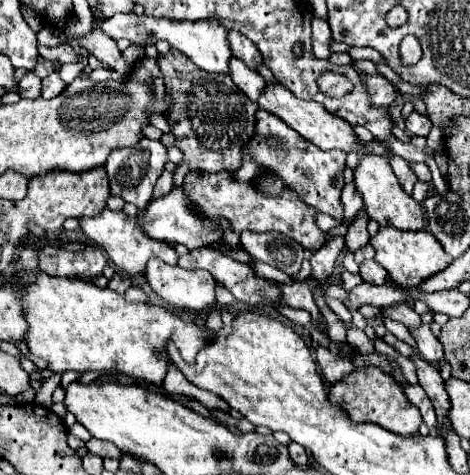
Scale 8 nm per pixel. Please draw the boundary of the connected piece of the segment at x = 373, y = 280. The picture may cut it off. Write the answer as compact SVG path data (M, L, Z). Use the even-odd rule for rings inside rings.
M365 260L361 264L361 272L359 274L369 284L385 284L385 280L387 280L387 270L381 264L377 264L375 260Z

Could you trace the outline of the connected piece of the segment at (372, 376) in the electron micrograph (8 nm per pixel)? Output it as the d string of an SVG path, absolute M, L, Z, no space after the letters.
M377 366L355 370L355 372L347 374L345 378L337 380L329 390L329 398L331 398L331 402L341 404L355 422L375 422L401 436L417 434L419 424L421 424L421 414L419 414L417 406L413 406L405 398L401 384L397 384L397 380L391 374L383 372Z

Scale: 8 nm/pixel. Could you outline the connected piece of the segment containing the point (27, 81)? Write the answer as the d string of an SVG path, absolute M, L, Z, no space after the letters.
M33 72L23 76L23 80L19 82L19 88L21 88L19 92L21 98L31 98L31 100L41 98L41 78L37 78Z

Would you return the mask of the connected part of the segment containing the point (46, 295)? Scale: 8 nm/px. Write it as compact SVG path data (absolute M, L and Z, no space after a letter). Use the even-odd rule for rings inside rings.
M39 274L35 284L29 284L27 288L21 288L21 300L29 322L29 332L25 336L25 342L33 356L47 360L47 370L63 374L67 370L75 372L99 372L105 374L109 370L117 370L129 378L145 380L149 384L163 384L167 368L171 364L171 358L165 350L169 340L177 346L185 362L195 362L195 354L203 350L215 336L219 334L223 322L219 310L209 312L207 326L199 328L195 324L183 322L173 312L153 306L153 304L131 304L123 298L123 294L117 294L109 288L97 288L91 282L83 280L69 280L69 278L51 278L47 274Z

